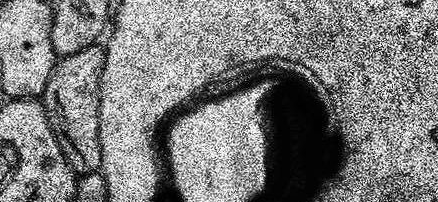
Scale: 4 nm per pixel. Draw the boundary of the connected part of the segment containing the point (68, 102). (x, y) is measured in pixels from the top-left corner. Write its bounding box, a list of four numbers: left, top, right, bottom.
[41,44,105,174]

